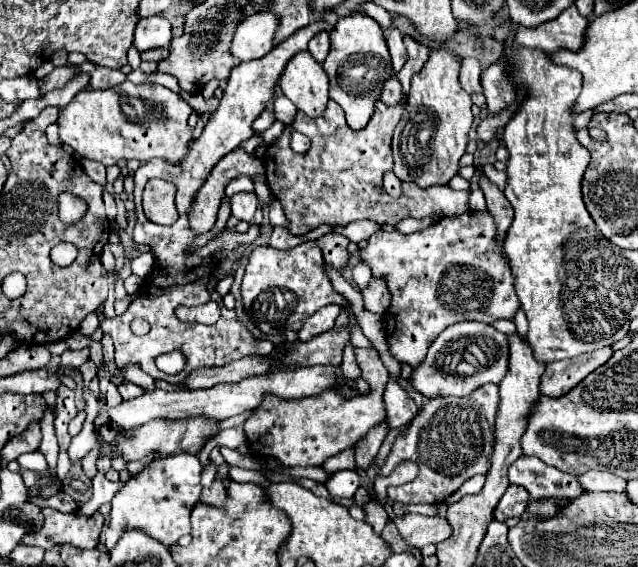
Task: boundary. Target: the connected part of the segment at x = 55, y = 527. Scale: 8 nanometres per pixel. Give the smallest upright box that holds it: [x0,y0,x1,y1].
[19,508,103,550]

